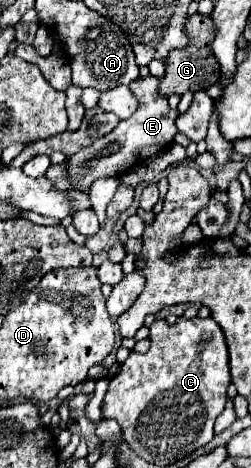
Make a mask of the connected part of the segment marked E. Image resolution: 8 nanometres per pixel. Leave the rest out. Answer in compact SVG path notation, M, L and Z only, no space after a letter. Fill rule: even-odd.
M150 74L146 78L136 78L130 84L130 90L138 100L138 108L132 114L132 118L122 120L112 130L112 136L106 136L106 140L110 140L108 142L110 146L108 148L98 146L96 150L94 150L94 146L88 146L88 148L82 148L76 154L68 156L66 166L68 166L68 178L72 182L72 188L78 188L80 192L88 192L88 188L94 180L106 178L106 176L118 176L120 172L126 172L126 170L142 164L146 158L154 156L156 152L160 152L162 148L172 144L172 140L176 136L174 120L178 116L178 110L170 108L168 100L158 94L158 80Z

